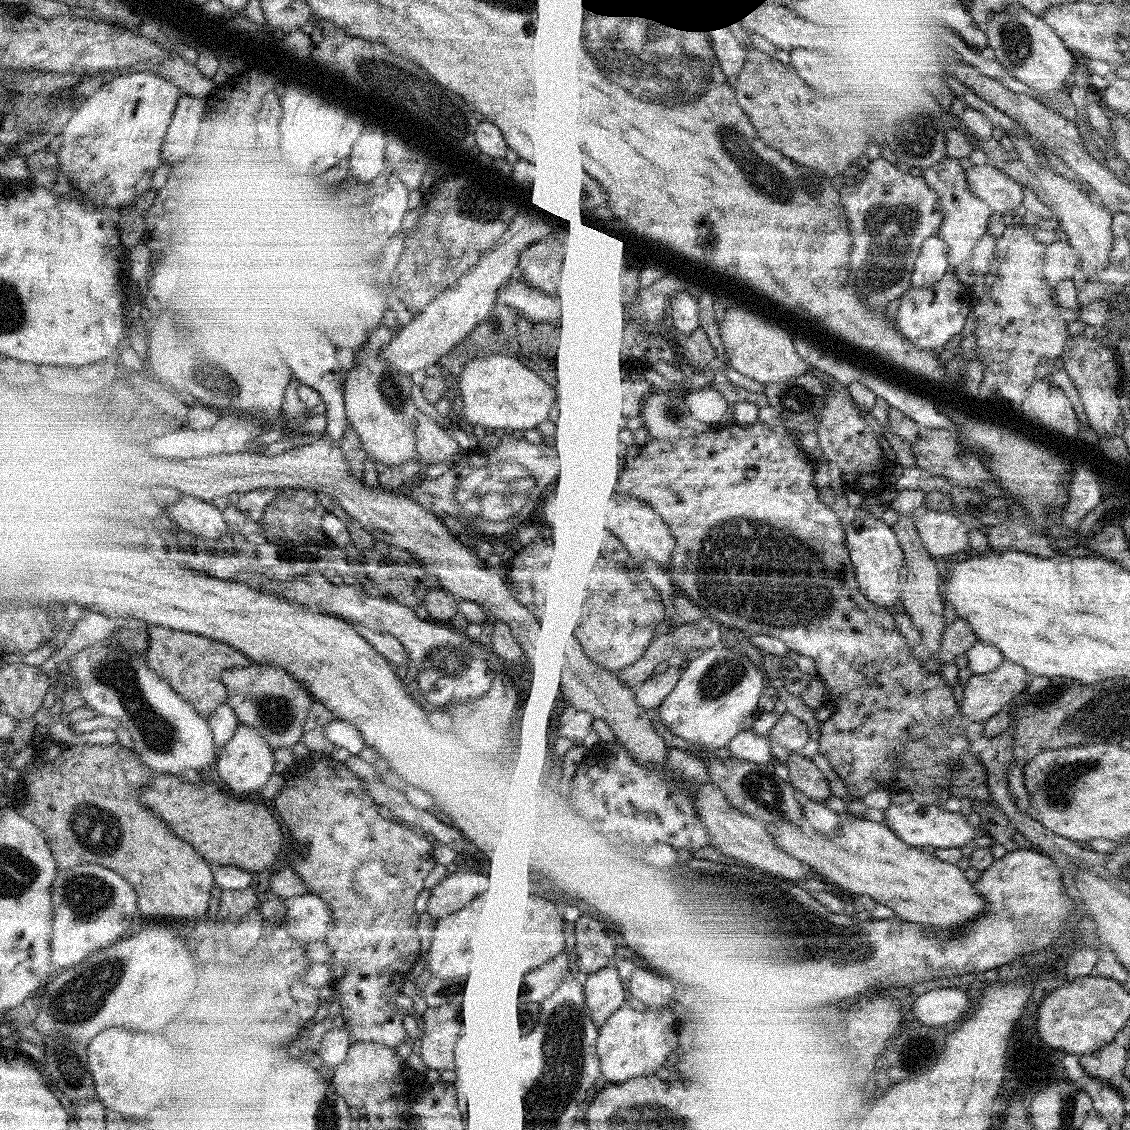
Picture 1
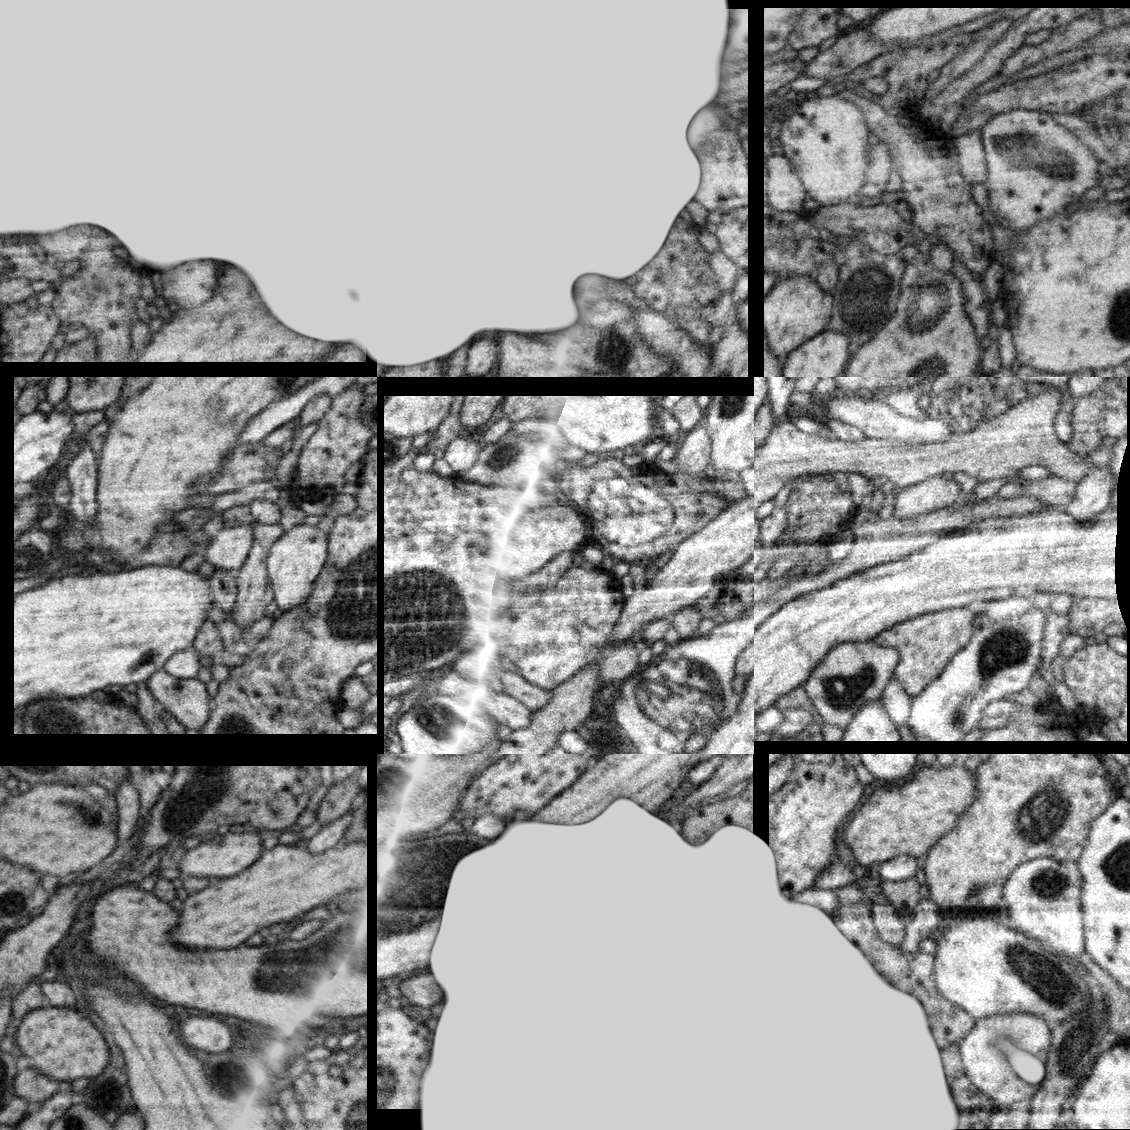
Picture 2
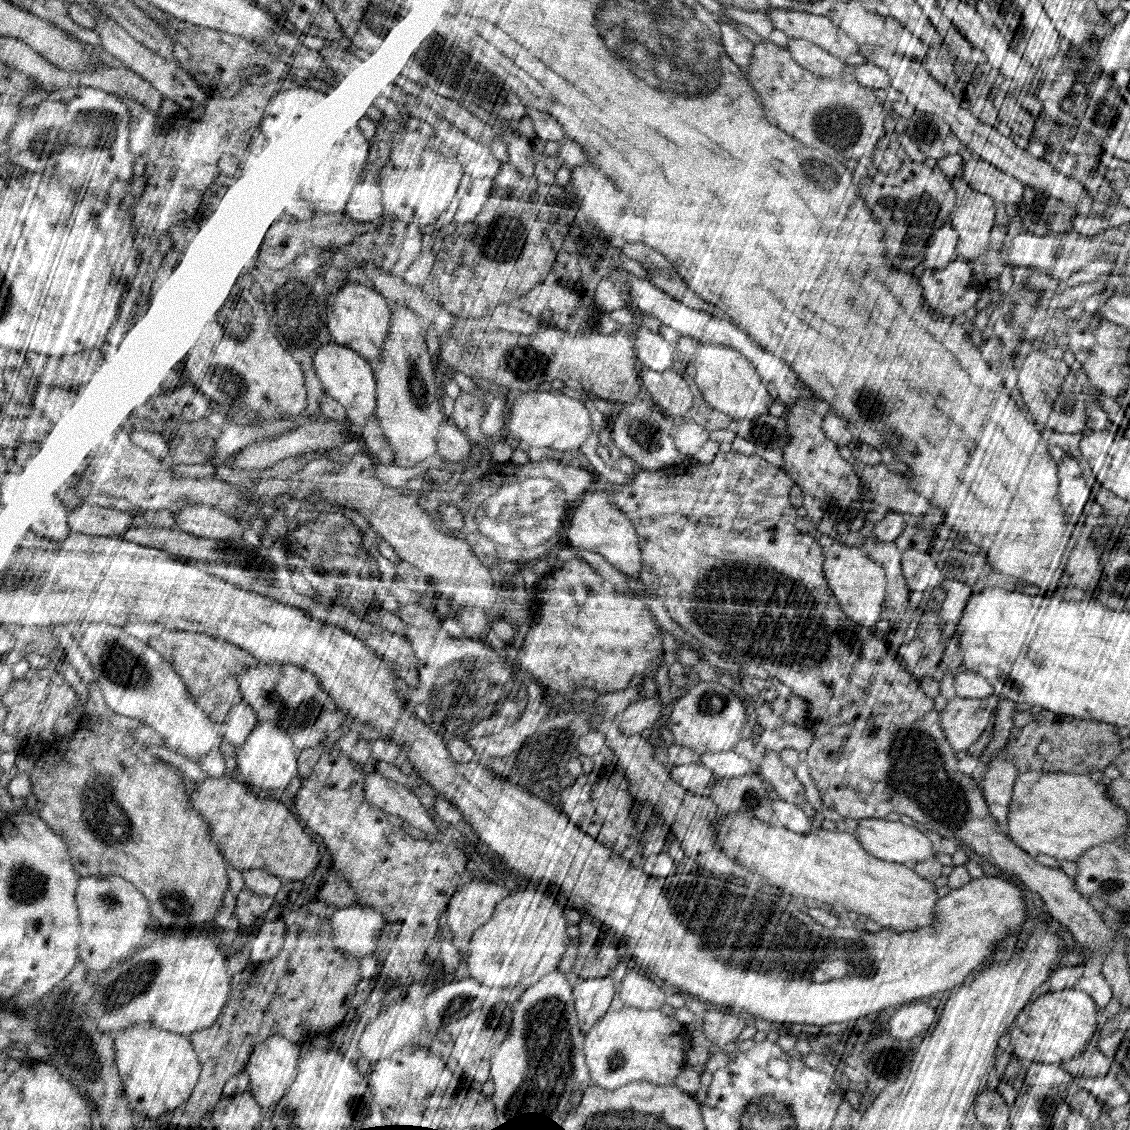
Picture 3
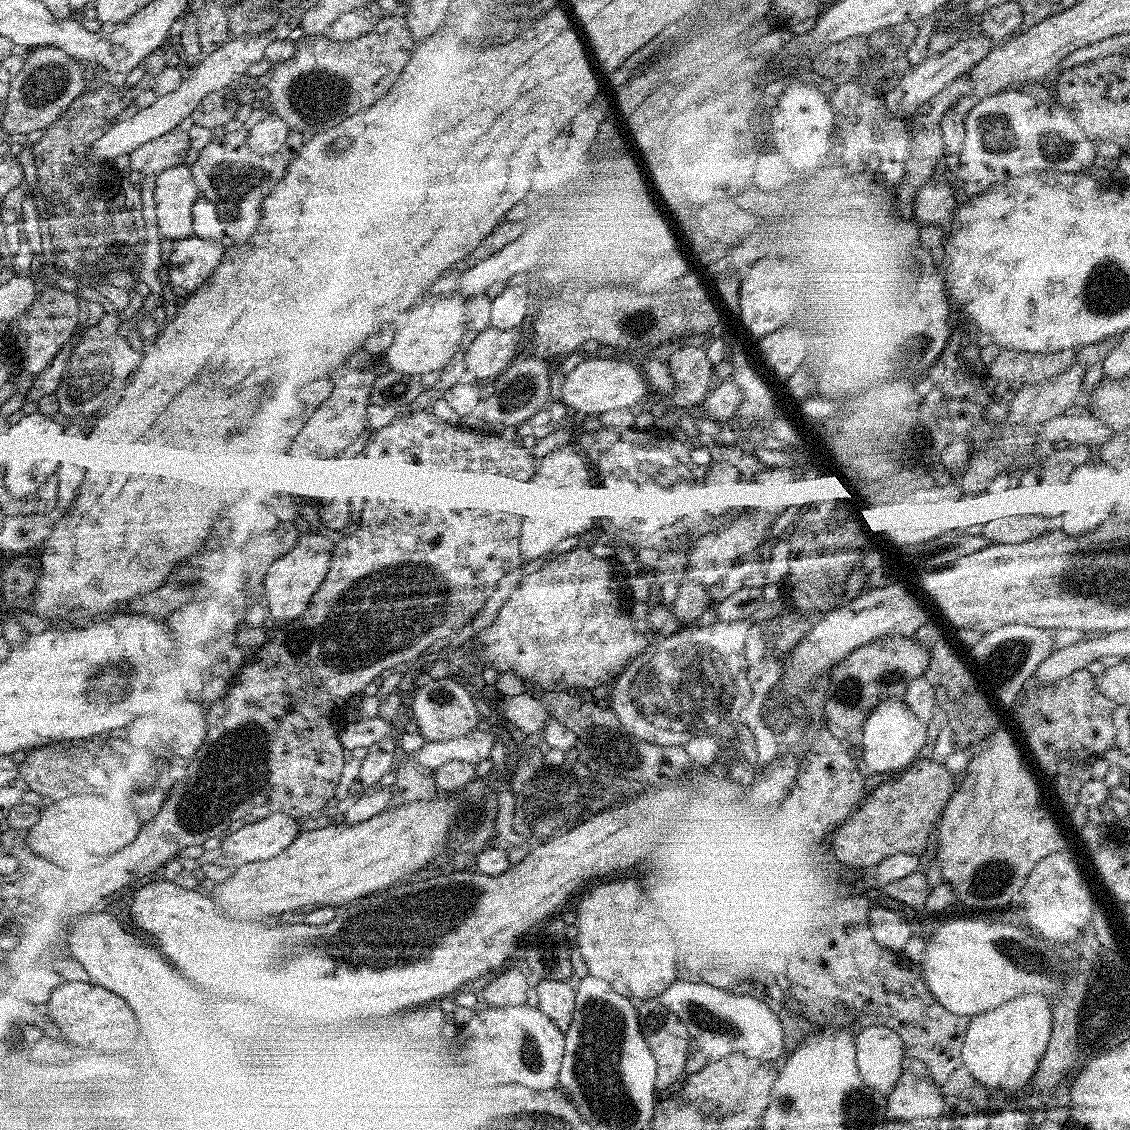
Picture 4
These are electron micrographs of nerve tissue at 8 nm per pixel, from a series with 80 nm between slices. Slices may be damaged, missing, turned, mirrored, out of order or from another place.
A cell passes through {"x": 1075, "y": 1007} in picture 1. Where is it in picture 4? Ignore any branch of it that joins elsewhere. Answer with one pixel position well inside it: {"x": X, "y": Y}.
{"x": 96, "y": 1019}

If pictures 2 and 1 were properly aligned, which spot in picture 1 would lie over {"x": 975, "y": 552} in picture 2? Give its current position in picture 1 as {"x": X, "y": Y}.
{"x": 137, "y": 568}

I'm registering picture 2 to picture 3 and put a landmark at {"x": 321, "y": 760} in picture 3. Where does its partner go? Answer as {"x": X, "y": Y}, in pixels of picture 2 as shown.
{"x": 820, "y": 731}

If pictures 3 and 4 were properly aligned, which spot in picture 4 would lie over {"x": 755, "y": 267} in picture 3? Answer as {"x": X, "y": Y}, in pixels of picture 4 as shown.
{"x": 406, "y": 226}

